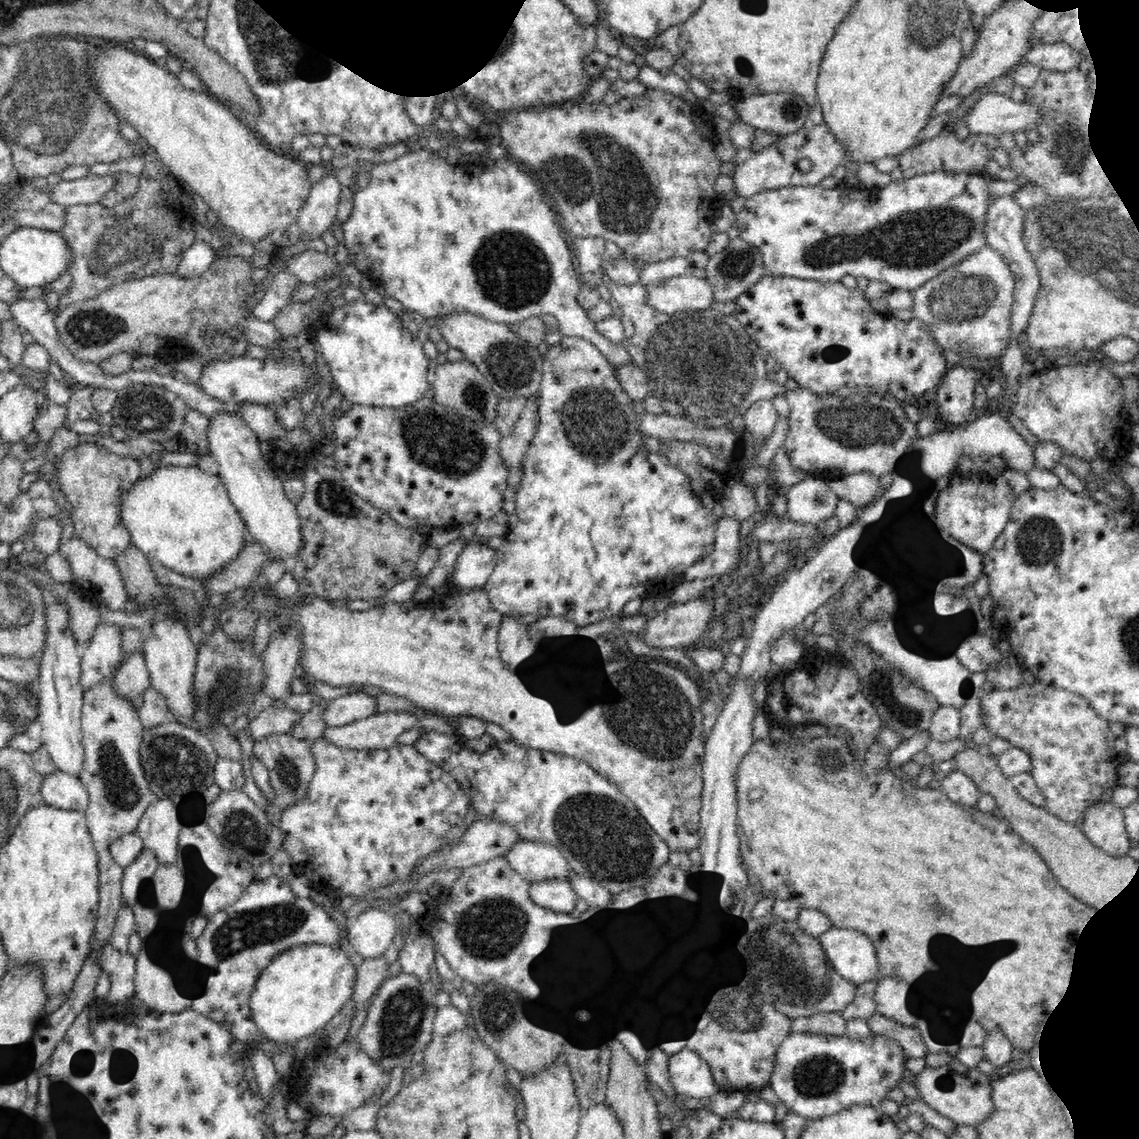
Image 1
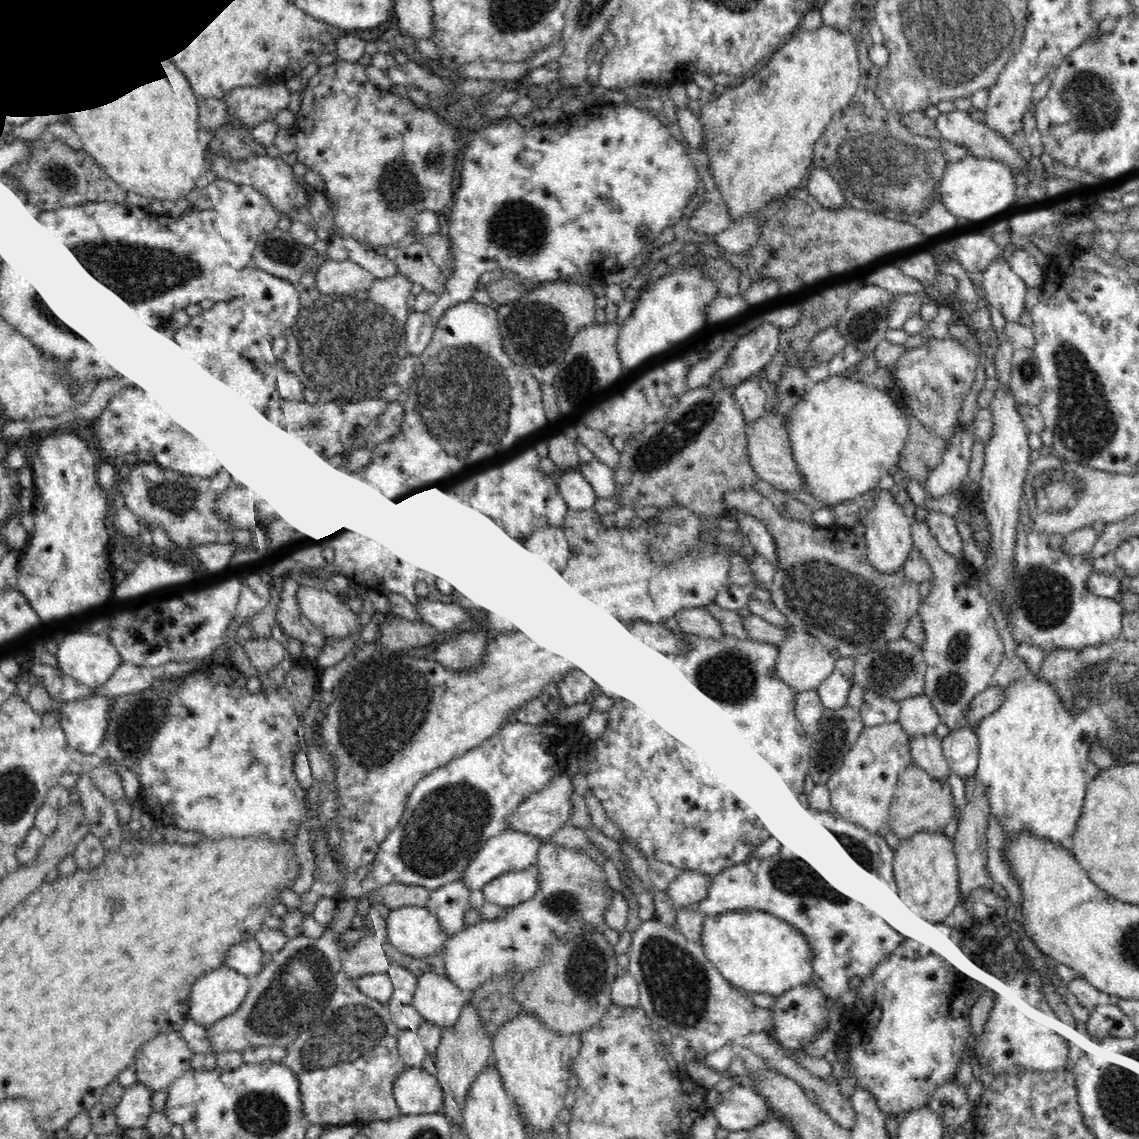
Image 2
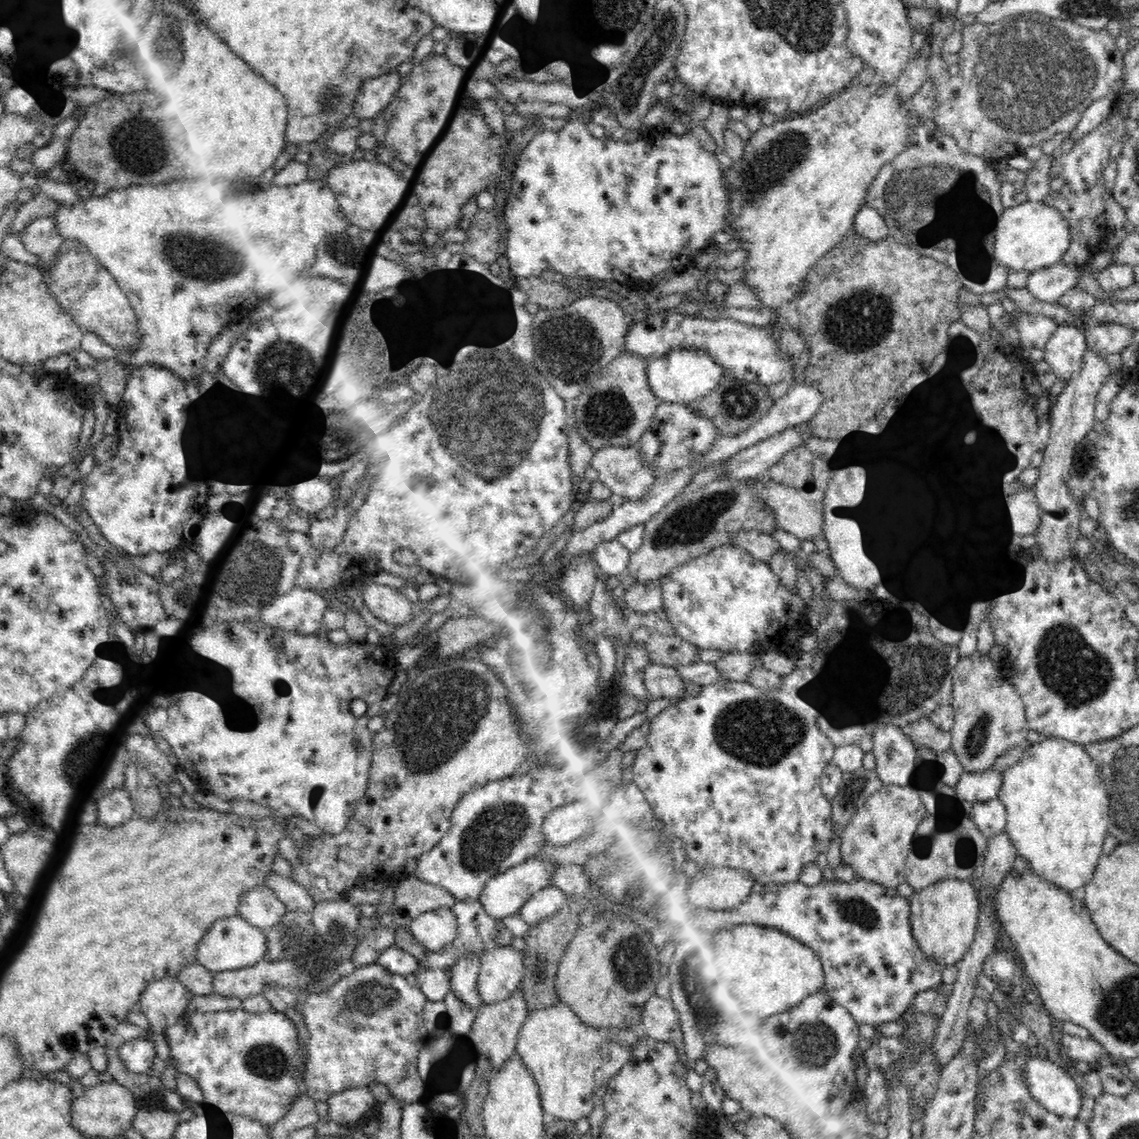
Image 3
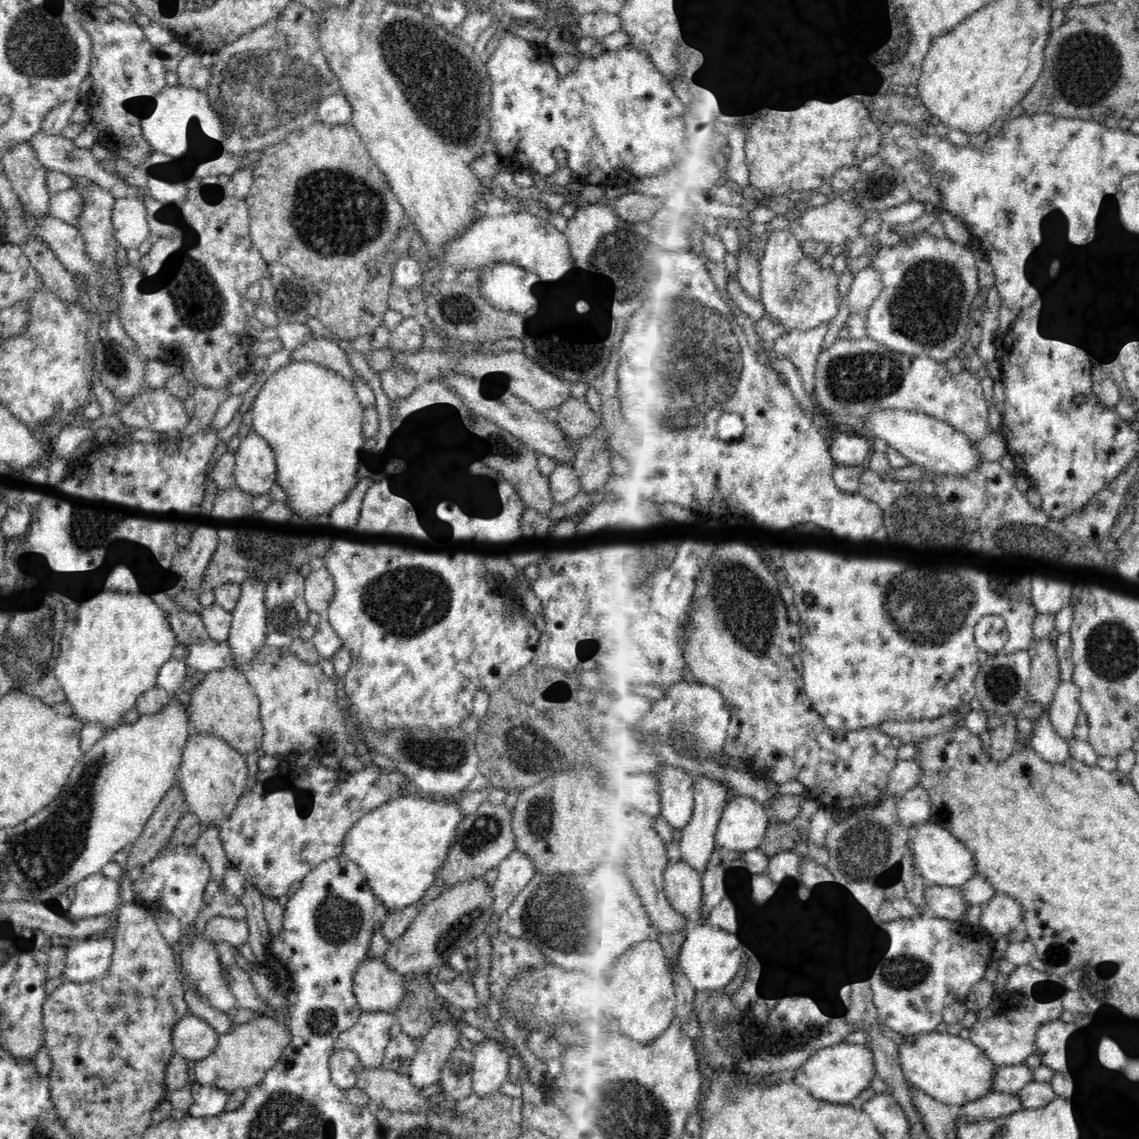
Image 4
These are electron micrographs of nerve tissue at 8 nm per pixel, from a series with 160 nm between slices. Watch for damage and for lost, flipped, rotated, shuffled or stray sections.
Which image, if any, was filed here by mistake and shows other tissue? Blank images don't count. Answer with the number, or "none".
none

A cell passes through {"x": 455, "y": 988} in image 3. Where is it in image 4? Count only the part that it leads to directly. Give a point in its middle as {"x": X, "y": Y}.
{"x": 696, "y": 840}

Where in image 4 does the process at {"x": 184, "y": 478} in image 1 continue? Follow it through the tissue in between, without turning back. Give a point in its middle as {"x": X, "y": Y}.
{"x": 310, "y": 418}

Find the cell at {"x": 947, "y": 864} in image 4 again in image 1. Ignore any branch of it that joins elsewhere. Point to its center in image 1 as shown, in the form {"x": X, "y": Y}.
{"x": 850, "y": 953}

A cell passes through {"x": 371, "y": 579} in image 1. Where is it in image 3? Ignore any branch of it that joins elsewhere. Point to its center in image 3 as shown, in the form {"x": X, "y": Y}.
{"x": 694, "y": 524}

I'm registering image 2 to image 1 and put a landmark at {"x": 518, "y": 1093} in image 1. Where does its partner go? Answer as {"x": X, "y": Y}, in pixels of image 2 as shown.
{"x": 564, "y": 1072}

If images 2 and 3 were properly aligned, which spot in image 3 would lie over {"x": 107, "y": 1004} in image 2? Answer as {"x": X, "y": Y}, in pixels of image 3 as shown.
{"x": 124, "y": 939}

